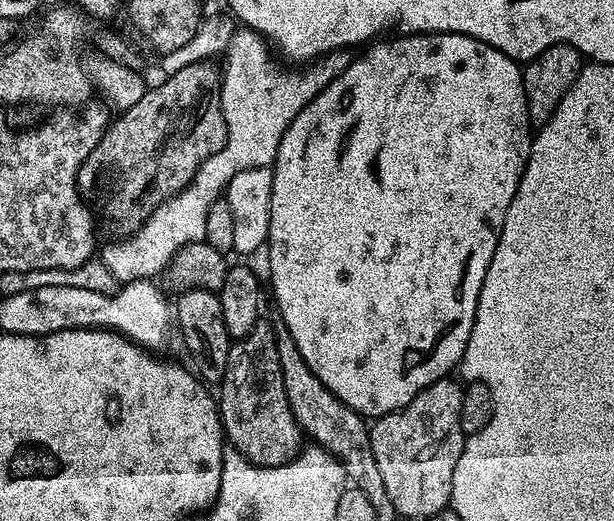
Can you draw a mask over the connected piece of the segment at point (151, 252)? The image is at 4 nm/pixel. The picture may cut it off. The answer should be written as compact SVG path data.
M241 26L232 35L232 40L228 46L228 50L222 55L222 74L220 76L220 108L224 114L224 120L226 121L226 145L222 145L222 149L218 149L218 153L214 153L210 157L206 157L202 161L199 169L194 173L192 180L182 188L177 195L172 195L165 203L159 203L157 207L152 209L152 215L144 222L137 231L132 232L131 235L121 238L121 243L108 243L99 248L98 259L104 263L106 269L110 271L115 277L117 284L123 285L125 283L132 283L136 279L152 279L156 277L156 274L163 272L168 264L169 259L176 254L178 249L182 249L190 243L203 243L204 234L206 233L206 213L210 211L210 205L215 199L223 196L224 188L228 186L228 182L236 176L238 173L242 173L242 169L250 169L251 167L271 167L276 162L276 154L278 153L278 145L282 141L282 137L286 133L286 129L290 125L290 121L294 121L294 117L298 117L298 113L302 113L302 109L306 105L310 105L310 101L314 101L314 97L324 88L331 79L336 78L338 74L338 66L336 67L335 54L329 53L315 61L309 62L303 69L292 69L296 71L276 71L276 63L272 60L273 52L270 50L269 44L266 42L263 35L260 35L256 31L251 31L249 27Z

